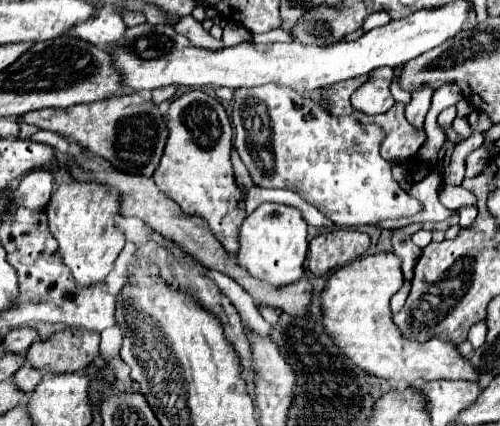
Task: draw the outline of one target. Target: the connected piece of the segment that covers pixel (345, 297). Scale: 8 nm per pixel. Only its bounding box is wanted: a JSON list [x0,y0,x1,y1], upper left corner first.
[323,253,479,385]

